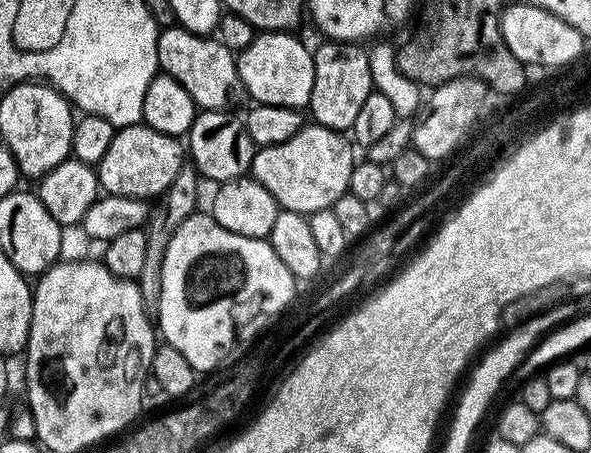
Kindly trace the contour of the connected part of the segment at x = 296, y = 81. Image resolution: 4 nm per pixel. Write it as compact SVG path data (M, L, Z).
M264 31L255 34L251 44L237 52L240 81L247 96L251 100L254 98L255 104L309 108L314 80L314 53L296 36L289 31Z

